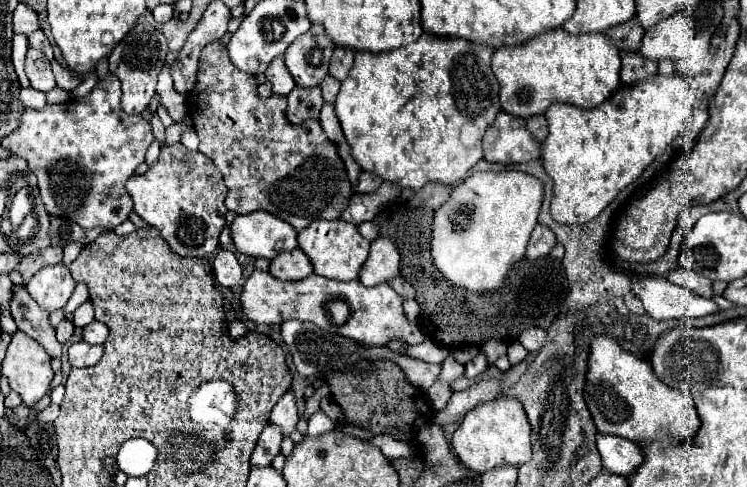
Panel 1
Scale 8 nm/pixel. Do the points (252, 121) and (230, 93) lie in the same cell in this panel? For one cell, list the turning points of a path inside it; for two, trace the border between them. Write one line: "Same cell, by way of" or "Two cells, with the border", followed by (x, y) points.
Same cell, by way of (231, 112)

